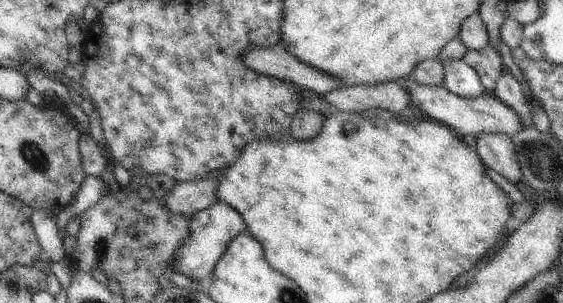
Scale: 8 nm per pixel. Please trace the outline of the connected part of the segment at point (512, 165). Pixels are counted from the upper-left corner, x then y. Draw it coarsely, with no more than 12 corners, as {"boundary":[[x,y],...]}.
{"boundary":[[482,133],[476,153],[486,167],[522,188],[509,136]]}

